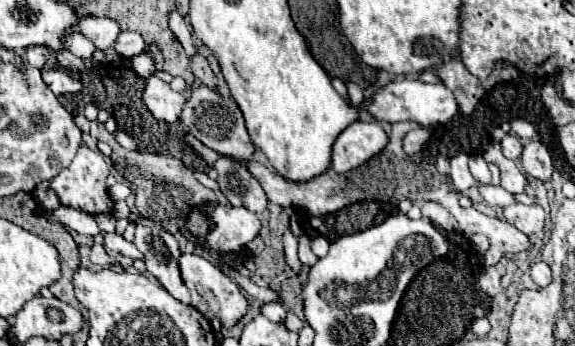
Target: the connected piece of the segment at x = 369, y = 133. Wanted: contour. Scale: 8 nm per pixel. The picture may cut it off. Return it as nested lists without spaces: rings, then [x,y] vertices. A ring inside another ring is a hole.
[[[356,121],[346,127],[332,149],[332,169],[336,173],[352,171],[378,155],[388,143],[388,135],[376,121]]]

